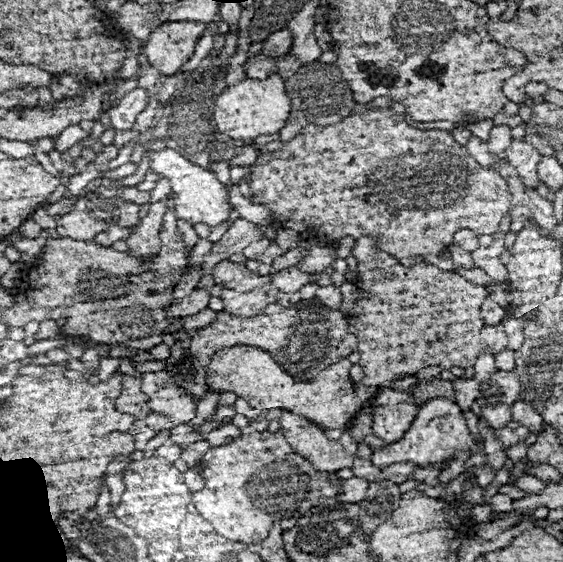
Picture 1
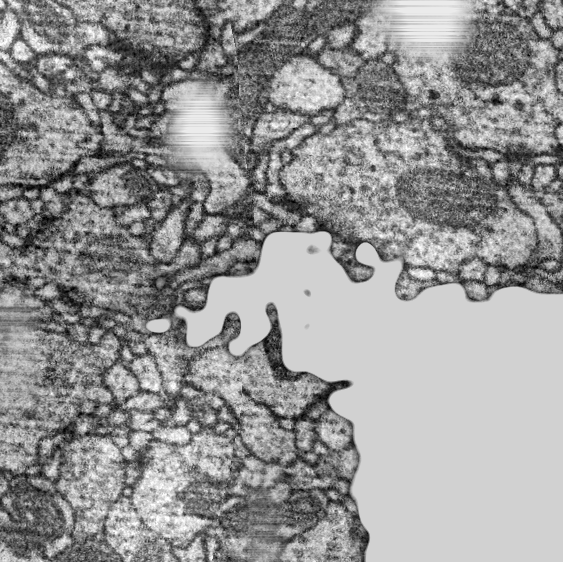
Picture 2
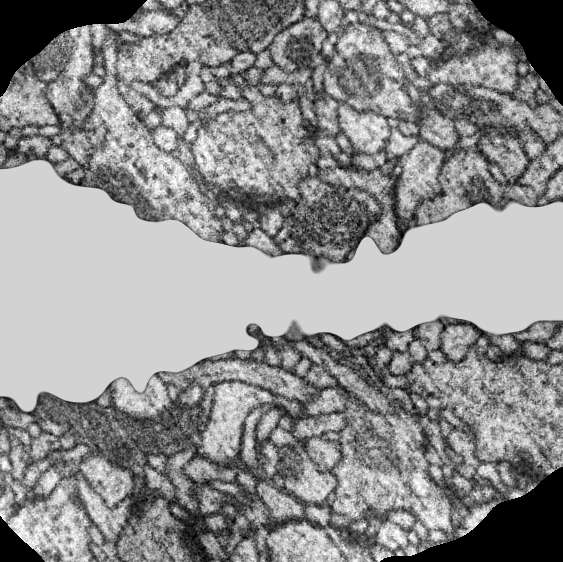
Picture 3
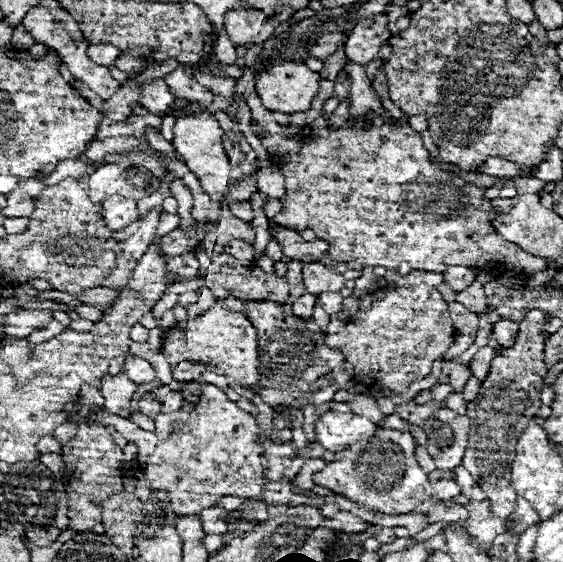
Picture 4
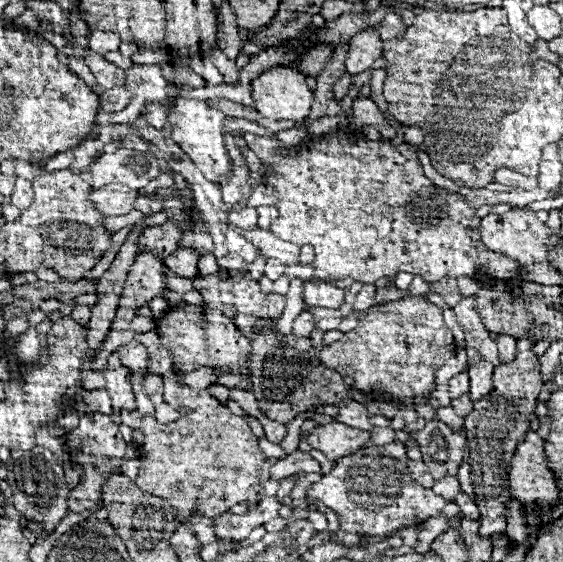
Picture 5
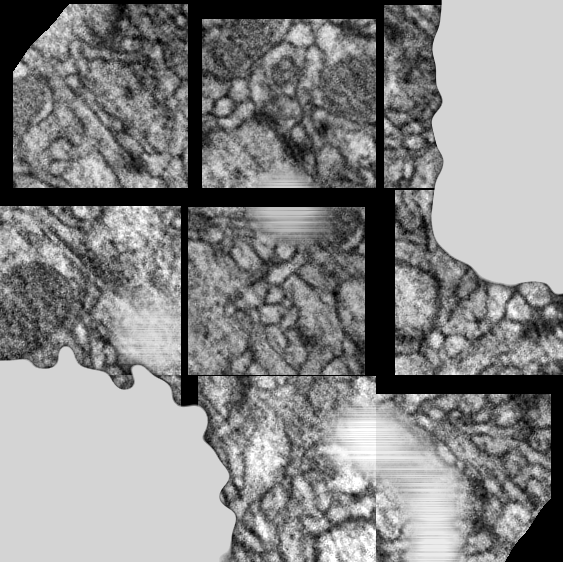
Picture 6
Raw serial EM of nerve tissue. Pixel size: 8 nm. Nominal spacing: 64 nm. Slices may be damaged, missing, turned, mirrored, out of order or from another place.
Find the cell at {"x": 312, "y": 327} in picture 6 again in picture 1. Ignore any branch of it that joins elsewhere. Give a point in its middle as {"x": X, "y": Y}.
{"x": 248, "y": 304}

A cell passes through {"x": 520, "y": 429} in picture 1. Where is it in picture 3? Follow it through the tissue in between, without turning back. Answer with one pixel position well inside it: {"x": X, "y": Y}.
{"x": 330, "y": 14}

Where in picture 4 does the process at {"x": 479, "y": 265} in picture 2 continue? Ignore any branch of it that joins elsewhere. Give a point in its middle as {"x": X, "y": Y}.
{"x": 459, "y": 278}

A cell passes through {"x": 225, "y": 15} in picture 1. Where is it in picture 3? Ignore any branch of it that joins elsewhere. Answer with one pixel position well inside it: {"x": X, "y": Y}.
{"x": 42, "y": 445}

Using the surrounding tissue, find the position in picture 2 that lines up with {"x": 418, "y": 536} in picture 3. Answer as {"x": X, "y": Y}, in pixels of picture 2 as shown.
{"x": 0, "y": 230}

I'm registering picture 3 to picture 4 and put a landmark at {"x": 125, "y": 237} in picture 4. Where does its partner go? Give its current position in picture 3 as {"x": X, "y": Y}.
{"x": 343, "y": 434}

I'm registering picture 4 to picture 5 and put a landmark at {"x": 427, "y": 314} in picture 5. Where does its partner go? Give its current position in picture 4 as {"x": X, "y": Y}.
{"x": 429, "y": 302}

